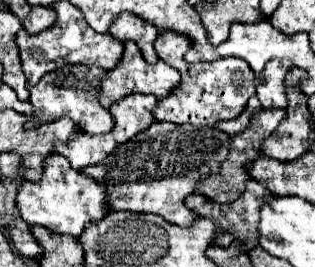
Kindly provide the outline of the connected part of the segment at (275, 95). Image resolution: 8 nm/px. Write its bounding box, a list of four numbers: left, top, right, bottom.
[256,60,290,108]

